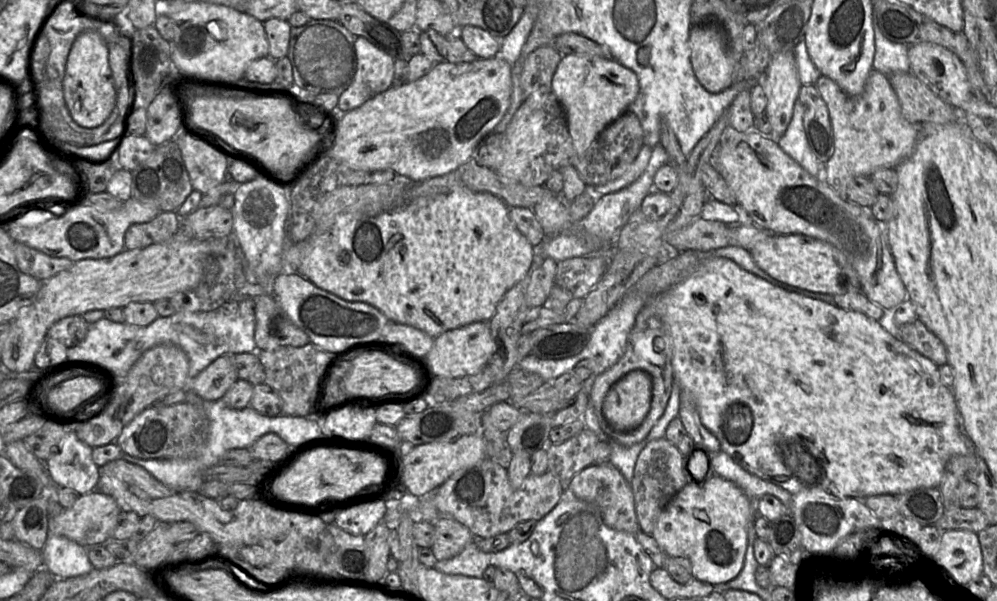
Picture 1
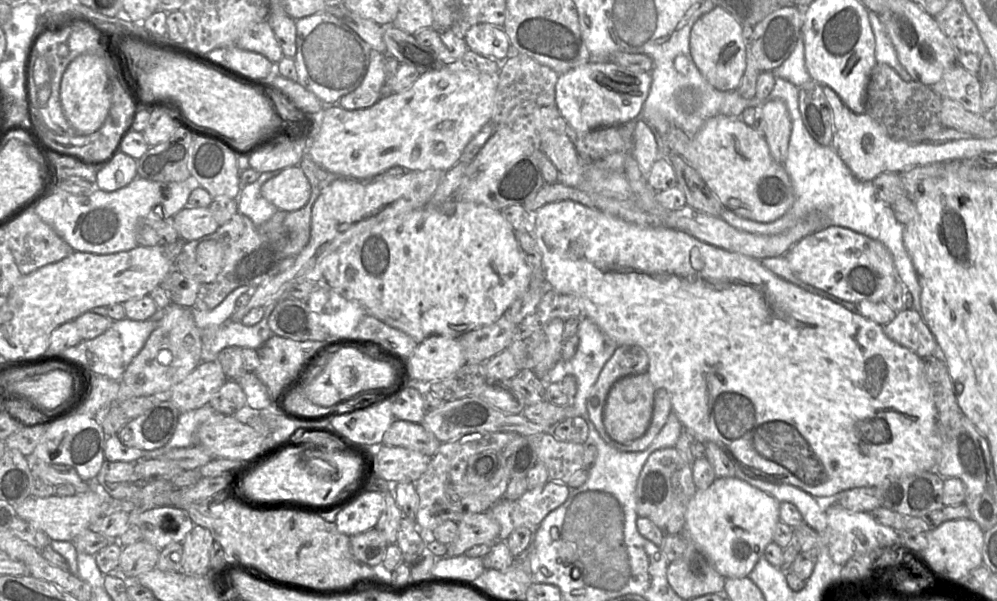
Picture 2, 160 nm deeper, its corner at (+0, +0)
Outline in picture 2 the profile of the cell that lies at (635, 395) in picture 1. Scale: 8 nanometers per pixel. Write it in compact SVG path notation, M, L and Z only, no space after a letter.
M571 200L544 205L533 215L533 223L547 288L577 297L583 304L583 317L592 320L618 346L637 345L648 355L646 373L619 379L609 392L604 426L614 441L631 444L642 436L653 411L655 390L665 389L671 397L671 412L675 413L685 431L697 441L719 445L744 474L757 480L789 484L813 497L834 497L851 488L877 486L885 479L924 471L936 472L940 437L933 385L925 378L923 359L891 340L882 325L783 280L766 269L760 260L713 246L679 230L639 227Z

